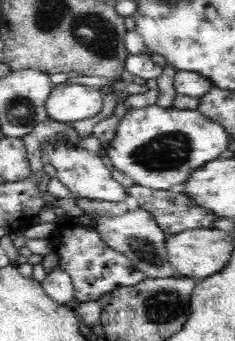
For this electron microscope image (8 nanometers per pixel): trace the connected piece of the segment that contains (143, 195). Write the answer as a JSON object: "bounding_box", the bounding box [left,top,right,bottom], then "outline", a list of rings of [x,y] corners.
{"bounding_box":[126,184,218,235],"outline":[[[134,184],[126,190],[135,205],[147,210],[168,235],[201,228],[214,229],[213,223],[218,220],[213,213],[203,212],[203,208],[187,202],[189,199],[183,198],[182,186],[155,191]]]}

